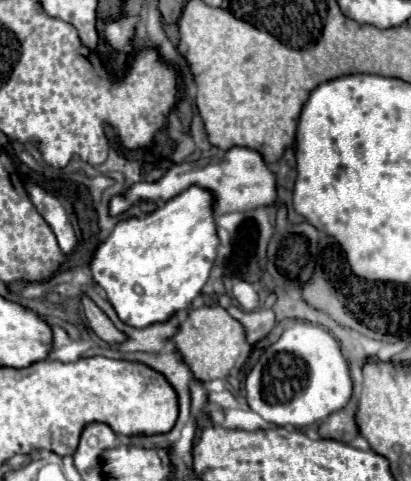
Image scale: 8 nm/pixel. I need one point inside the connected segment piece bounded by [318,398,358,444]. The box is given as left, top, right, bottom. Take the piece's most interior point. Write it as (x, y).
(340, 426)

